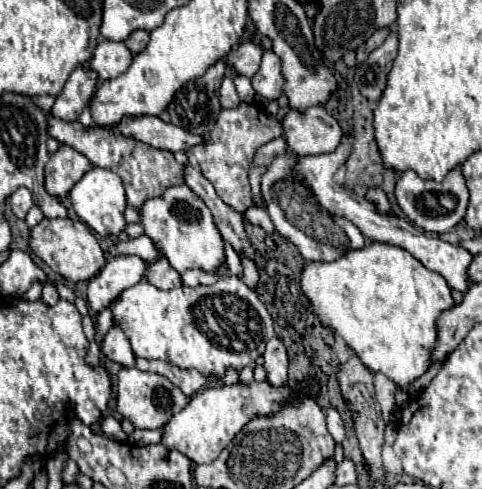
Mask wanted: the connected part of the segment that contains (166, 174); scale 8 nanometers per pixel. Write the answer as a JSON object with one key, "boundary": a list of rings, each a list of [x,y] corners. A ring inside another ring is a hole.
{"boundary":[[[48,113],[46,117],[48,117],[48,135],[50,137],[54,137],[62,145],[68,145],[68,147],[80,151],[82,155],[86,155],[92,161],[92,165],[114,171],[124,181],[128,205],[134,207],[136,211],[142,211],[142,205],[146,199],[164,195],[166,187],[184,183],[184,165],[178,163],[170,151],[154,149],[154,147],[150,147],[142,141],[136,141],[132,137],[108,133],[102,127],[84,127],[78,121],[66,123],[58,117],[54,117],[52,113]]]}

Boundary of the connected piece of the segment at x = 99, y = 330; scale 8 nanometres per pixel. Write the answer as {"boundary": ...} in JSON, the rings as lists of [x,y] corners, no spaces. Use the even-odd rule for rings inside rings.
{"boundary":[[[108,305],[108,307],[104,307],[104,309],[100,311],[100,315],[98,315],[98,323],[96,323],[96,339],[102,341],[104,333],[106,333],[110,327],[112,327],[112,319],[110,319],[110,305]]]}

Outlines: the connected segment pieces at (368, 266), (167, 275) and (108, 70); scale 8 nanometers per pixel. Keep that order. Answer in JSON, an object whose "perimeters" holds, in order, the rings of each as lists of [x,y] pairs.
{"perimeters":[[[[376,241],[358,251],[348,251],[334,263],[314,261],[306,265],[302,271],[302,289],[322,325],[330,327],[338,337],[342,337],[370,371],[384,373],[402,389],[422,377],[432,365],[430,353],[438,339],[436,321],[444,311],[454,307],[452,289],[440,273],[426,269],[408,251]]],[[[160,257],[154,265],[150,265],[150,269],[146,271],[146,279],[158,289],[174,289],[182,285],[180,273],[174,271],[174,267],[170,267],[166,257]]],[[[100,41],[94,49],[94,55],[90,59],[92,71],[98,75],[98,81],[114,79],[122,75],[132,63],[132,53],[126,49],[126,45],[120,41]]]]}

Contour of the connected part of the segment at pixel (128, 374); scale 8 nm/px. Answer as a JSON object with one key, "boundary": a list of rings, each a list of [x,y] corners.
{"boundary":[[[136,367],[122,369],[118,373],[118,411],[134,423],[138,429],[160,429],[164,427],[172,415],[182,411],[188,403],[188,395],[182,393],[180,387],[176,387],[170,379],[158,373],[144,373]]]}

